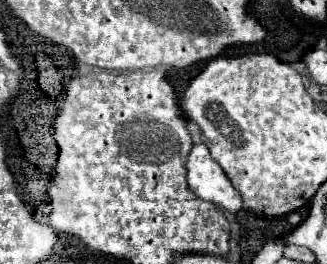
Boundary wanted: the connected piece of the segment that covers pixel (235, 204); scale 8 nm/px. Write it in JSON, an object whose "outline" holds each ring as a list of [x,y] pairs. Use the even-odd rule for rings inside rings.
{"outline":[[[196,144],[186,162],[186,178],[190,190],[220,208],[230,212],[238,212],[242,206],[240,194],[234,190],[218,162],[210,156],[210,150],[204,144]]]}

